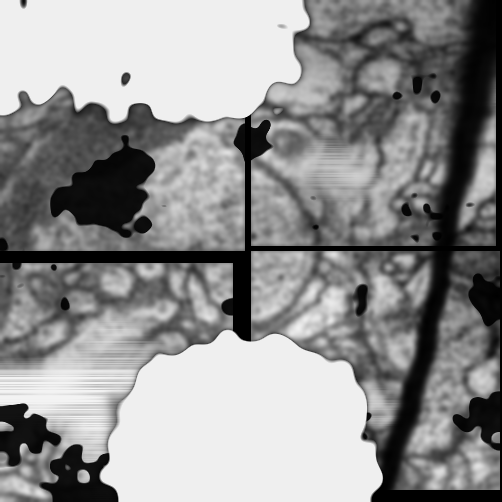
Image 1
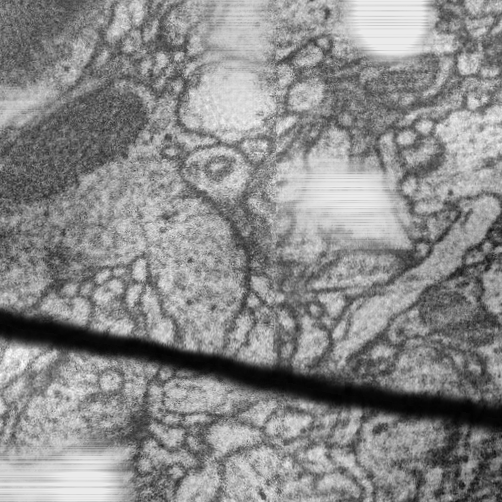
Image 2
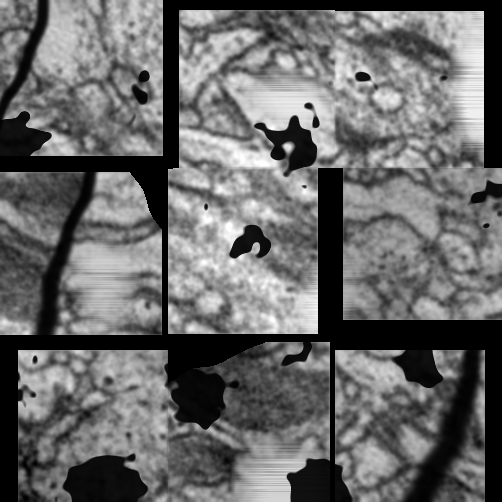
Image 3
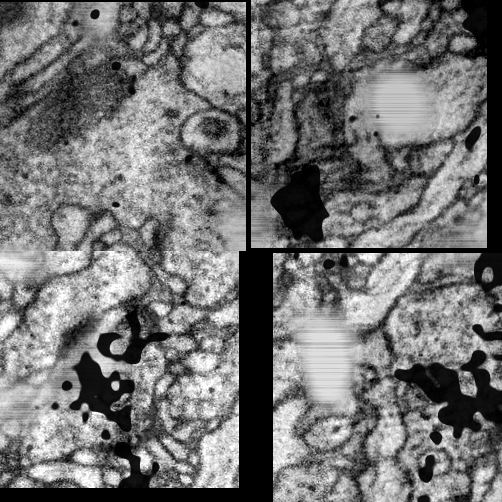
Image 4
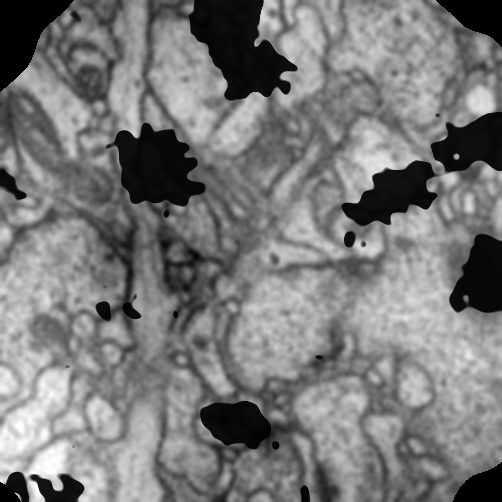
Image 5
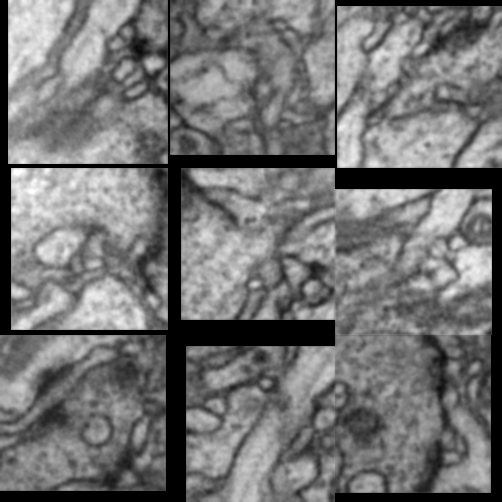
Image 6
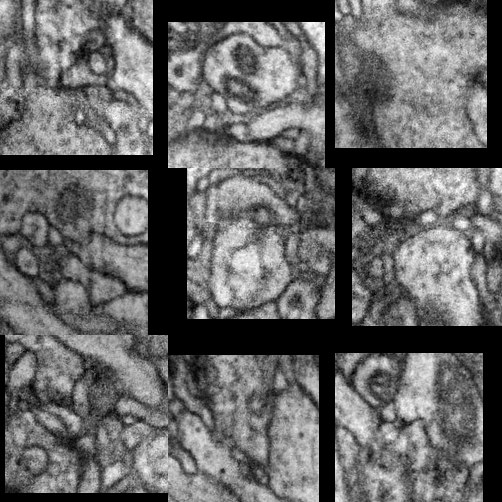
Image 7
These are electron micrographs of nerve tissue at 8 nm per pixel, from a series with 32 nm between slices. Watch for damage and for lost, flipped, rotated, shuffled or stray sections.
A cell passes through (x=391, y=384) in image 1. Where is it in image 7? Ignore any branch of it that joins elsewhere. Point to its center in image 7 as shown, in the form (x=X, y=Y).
(x=25, y=259)

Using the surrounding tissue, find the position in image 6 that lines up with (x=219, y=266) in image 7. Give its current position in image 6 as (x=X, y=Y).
(x=202, y=60)

